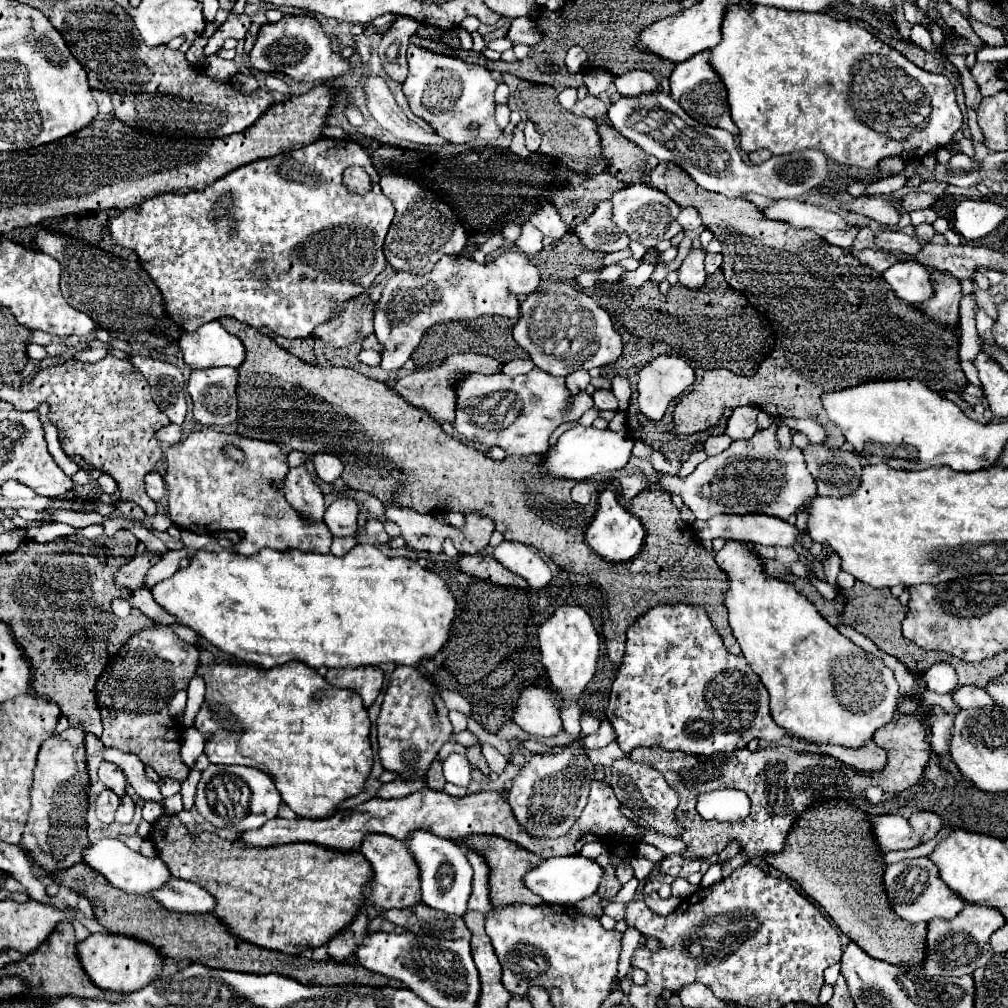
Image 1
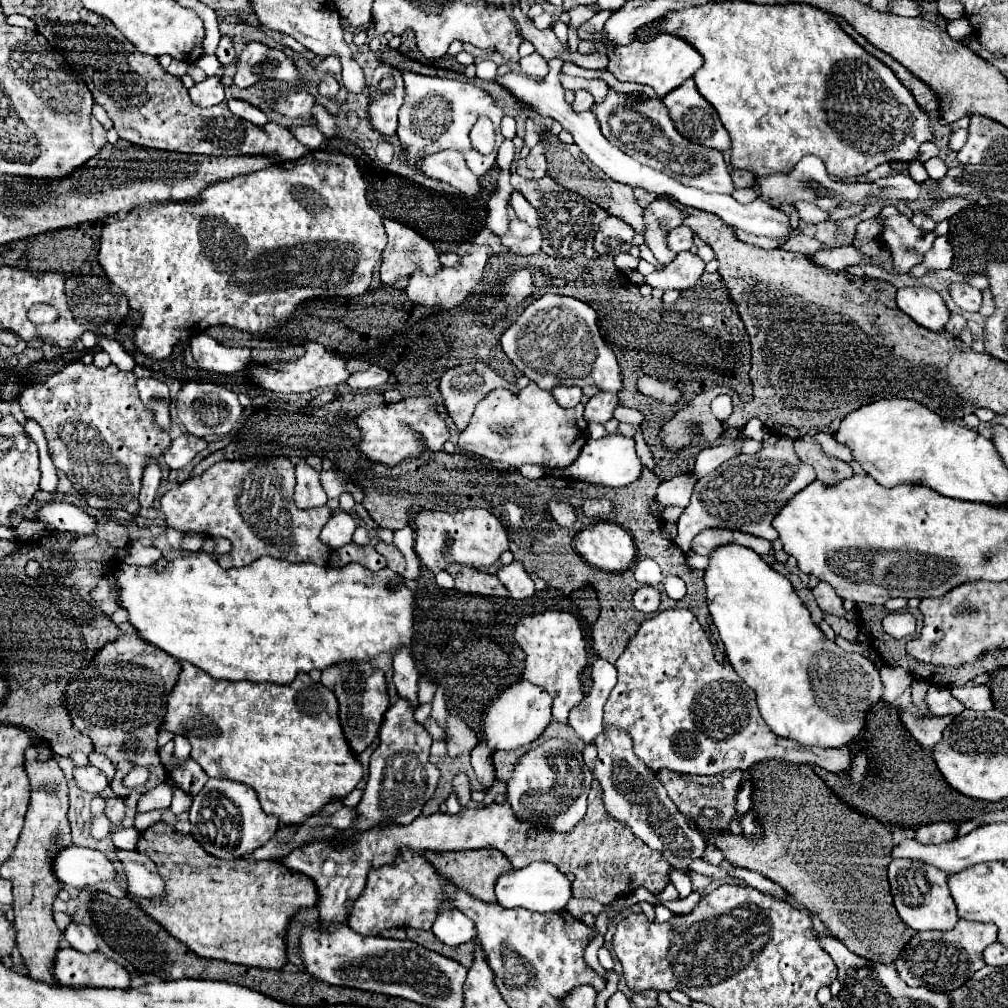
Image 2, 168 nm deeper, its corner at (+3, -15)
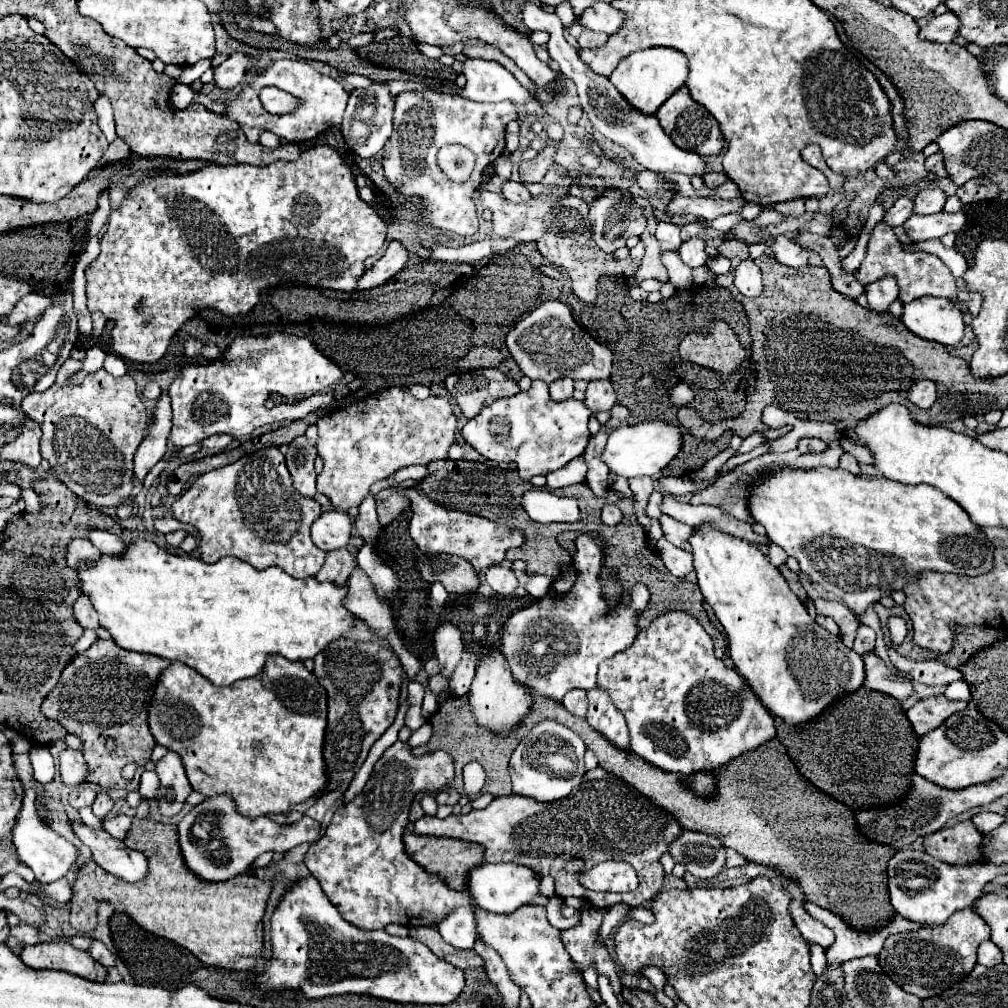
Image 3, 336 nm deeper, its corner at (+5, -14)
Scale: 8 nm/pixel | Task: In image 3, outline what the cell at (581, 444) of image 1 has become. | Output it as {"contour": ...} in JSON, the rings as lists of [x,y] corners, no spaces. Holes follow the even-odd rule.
{"contour":[[[645,420],[635,426],[623,424],[611,432],[603,452],[603,462],[609,466],[609,470],[625,478],[655,476],[679,454],[681,446],[683,446],[683,430],[677,424],[665,420]]]}

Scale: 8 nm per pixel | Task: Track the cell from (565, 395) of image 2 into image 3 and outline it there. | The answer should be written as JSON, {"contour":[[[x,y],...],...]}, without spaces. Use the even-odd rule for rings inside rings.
{"contour":[[[559,378],[553,384],[549,384],[549,390],[551,390],[553,400],[557,400],[557,402],[567,400],[573,394],[573,380],[571,378]]]}

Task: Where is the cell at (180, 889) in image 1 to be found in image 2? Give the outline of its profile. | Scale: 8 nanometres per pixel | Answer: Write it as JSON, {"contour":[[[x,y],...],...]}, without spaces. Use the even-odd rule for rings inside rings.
{"contour":[[[119,851],[119,861],[123,861],[123,871],[133,897],[139,901],[153,901],[157,895],[165,895],[163,879],[147,855],[141,855],[139,851]]]}

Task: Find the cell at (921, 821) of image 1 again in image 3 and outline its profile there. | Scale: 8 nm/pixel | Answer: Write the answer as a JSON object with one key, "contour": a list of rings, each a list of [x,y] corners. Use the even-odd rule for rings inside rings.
{"contour":[[[971,820],[957,822],[951,828],[933,832],[925,836],[925,852],[947,864],[981,864],[985,856],[981,854],[983,834],[975,828]]]}

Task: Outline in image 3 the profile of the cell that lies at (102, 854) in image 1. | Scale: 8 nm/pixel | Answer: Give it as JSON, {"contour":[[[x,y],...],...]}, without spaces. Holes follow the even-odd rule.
{"contour":[[[25,788],[25,796],[23,796],[23,806],[17,814],[15,826],[11,830],[11,846],[15,848],[17,860],[25,866],[29,866],[35,874],[35,878],[41,884],[51,884],[55,880],[59,880],[61,876],[67,876],[67,872],[77,866],[77,850],[73,844],[69,844],[65,838],[61,838],[59,834],[55,834],[41,818],[37,818],[37,806],[35,806],[35,798],[37,798],[37,790],[35,788]]]}

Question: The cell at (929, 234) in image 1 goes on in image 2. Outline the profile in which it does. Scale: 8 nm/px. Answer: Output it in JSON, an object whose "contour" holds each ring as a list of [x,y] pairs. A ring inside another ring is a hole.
{"contour":[[[883,207],[877,215],[883,219],[881,241],[889,245],[893,253],[895,273],[907,273],[911,267],[923,263],[925,253],[933,247],[935,233],[925,233],[917,229],[903,213],[895,207]]]}

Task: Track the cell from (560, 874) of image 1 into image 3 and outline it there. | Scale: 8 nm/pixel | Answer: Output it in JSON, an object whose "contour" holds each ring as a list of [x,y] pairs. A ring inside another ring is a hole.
{"contour":[[[483,862],[481,866],[475,866],[473,870],[469,870],[465,874],[465,886],[467,886],[467,894],[471,898],[471,904],[475,908],[481,908],[481,910],[493,912],[493,914],[509,914],[509,912],[517,910],[519,906],[537,898],[539,882],[541,882],[539,874],[533,874],[533,870],[527,870],[525,866],[517,866],[515,862],[507,862],[507,864]]]}

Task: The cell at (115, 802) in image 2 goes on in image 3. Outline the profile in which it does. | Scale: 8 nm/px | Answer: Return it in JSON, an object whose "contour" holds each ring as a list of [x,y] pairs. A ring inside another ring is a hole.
{"contour":[[[99,790],[99,792],[97,792],[97,798],[95,798],[95,802],[93,802],[93,814],[95,814],[99,820],[103,820],[103,818],[111,812],[111,808],[113,808],[113,800],[109,798],[107,790]]]}

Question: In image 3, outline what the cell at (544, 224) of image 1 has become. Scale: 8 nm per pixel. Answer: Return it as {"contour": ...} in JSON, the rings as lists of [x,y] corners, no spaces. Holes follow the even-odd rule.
{"contour":[[[507,180],[503,184],[503,190],[501,192],[511,202],[523,202],[525,198],[529,198],[529,190],[521,182],[513,182],[513,180]]]}

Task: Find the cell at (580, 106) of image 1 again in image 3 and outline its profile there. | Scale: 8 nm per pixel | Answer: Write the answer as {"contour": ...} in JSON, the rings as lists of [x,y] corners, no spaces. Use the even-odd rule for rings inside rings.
{"contour":[[[549,146],[549,148],[545,148],[545,150],[541,150],[535,160],[521,162],[521,164],[519,164],[521,182],[525,182],[525,184],[541,182],[541,178],[543,178],[543,176],[547,174],[547,170],[553,166],[553,158],[555,158],[555,150]]]}

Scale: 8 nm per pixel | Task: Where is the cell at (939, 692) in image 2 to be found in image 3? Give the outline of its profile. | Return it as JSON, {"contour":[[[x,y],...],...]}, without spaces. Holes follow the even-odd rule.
{"contour":[[[875,654],[865,656],[865,686],[877,692],[885,692],[897,700],[913,696],[913,686],[907,678],[889,672],[885,662]]]}

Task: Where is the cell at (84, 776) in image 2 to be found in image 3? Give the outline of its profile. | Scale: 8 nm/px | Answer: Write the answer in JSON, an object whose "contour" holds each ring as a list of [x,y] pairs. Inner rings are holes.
{"contour":[[[65,748],[59,752],[59,764],[61,764],[61,778],[65,786],[87,786],[85,774],[87,766],[83,762],[83,754],[73,748]]]}

